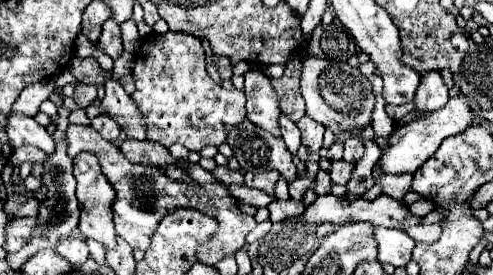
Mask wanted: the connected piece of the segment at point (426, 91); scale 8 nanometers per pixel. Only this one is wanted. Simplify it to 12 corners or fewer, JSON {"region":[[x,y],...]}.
{"region":[[426,72],[416,110],[430,114],[448,102],[440,72]]}

